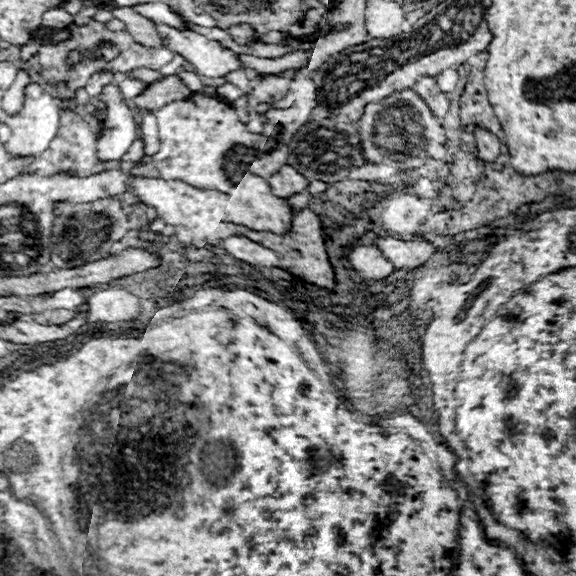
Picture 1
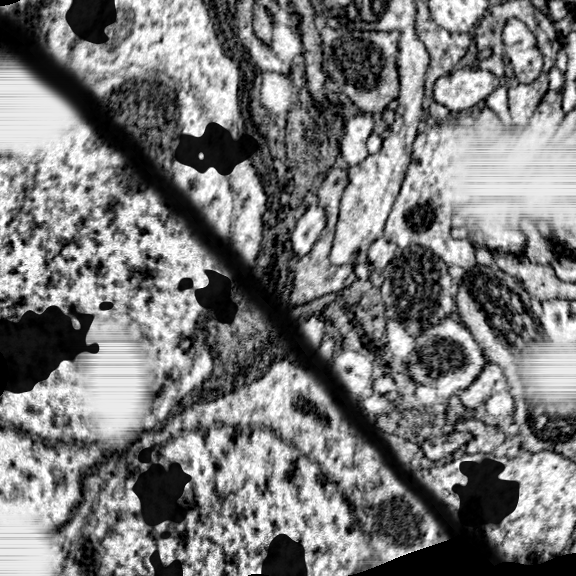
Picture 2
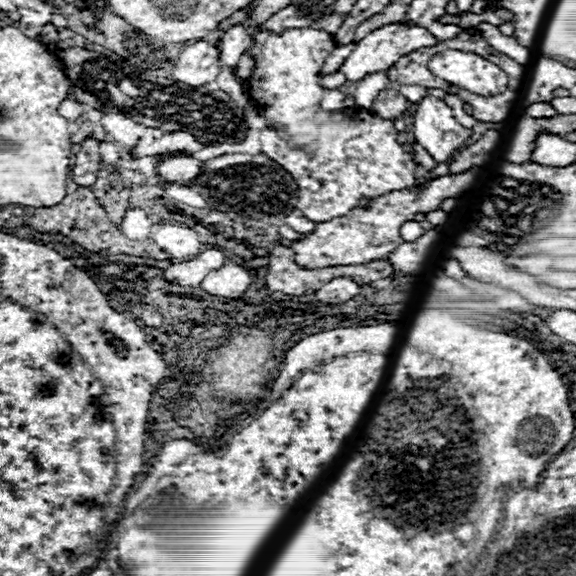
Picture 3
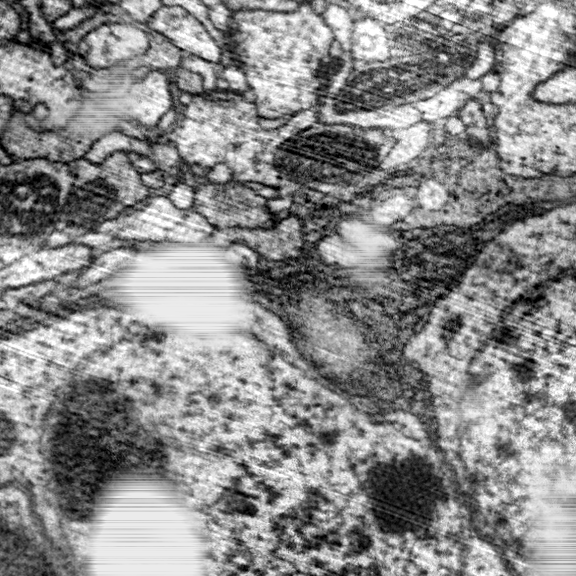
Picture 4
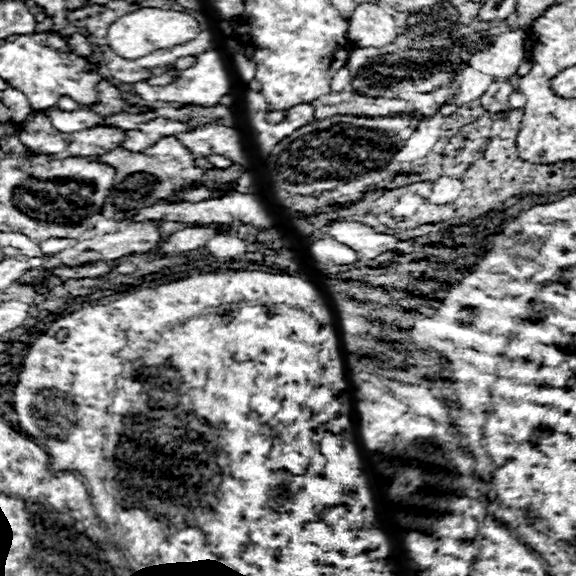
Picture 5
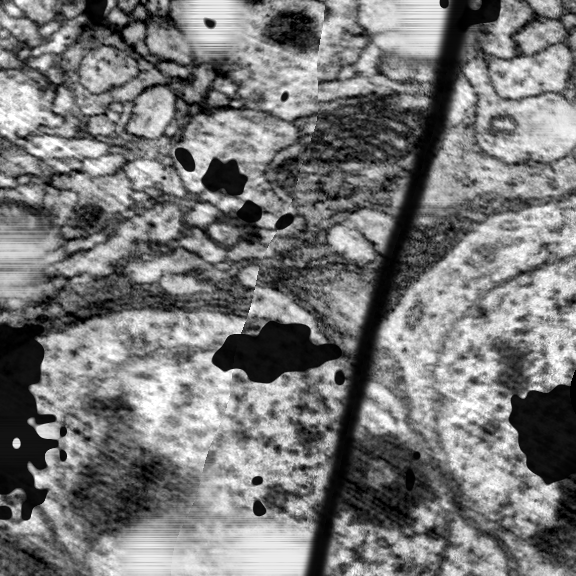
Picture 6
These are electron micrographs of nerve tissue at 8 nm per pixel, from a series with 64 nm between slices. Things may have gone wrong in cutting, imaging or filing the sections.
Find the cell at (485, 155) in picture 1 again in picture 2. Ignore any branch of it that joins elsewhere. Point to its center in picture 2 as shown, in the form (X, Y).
(437, 448)

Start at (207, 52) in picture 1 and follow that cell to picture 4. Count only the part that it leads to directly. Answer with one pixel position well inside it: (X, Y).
(186, 33)

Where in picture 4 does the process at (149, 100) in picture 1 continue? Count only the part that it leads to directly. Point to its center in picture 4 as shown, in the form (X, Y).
(188, 82)

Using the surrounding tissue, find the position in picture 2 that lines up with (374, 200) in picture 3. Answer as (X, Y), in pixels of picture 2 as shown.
(406, 172)

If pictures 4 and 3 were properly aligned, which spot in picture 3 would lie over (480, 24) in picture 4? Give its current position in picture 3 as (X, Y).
(77, 48)

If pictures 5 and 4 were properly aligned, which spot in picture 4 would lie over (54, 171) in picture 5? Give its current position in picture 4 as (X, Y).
(22, 176)

